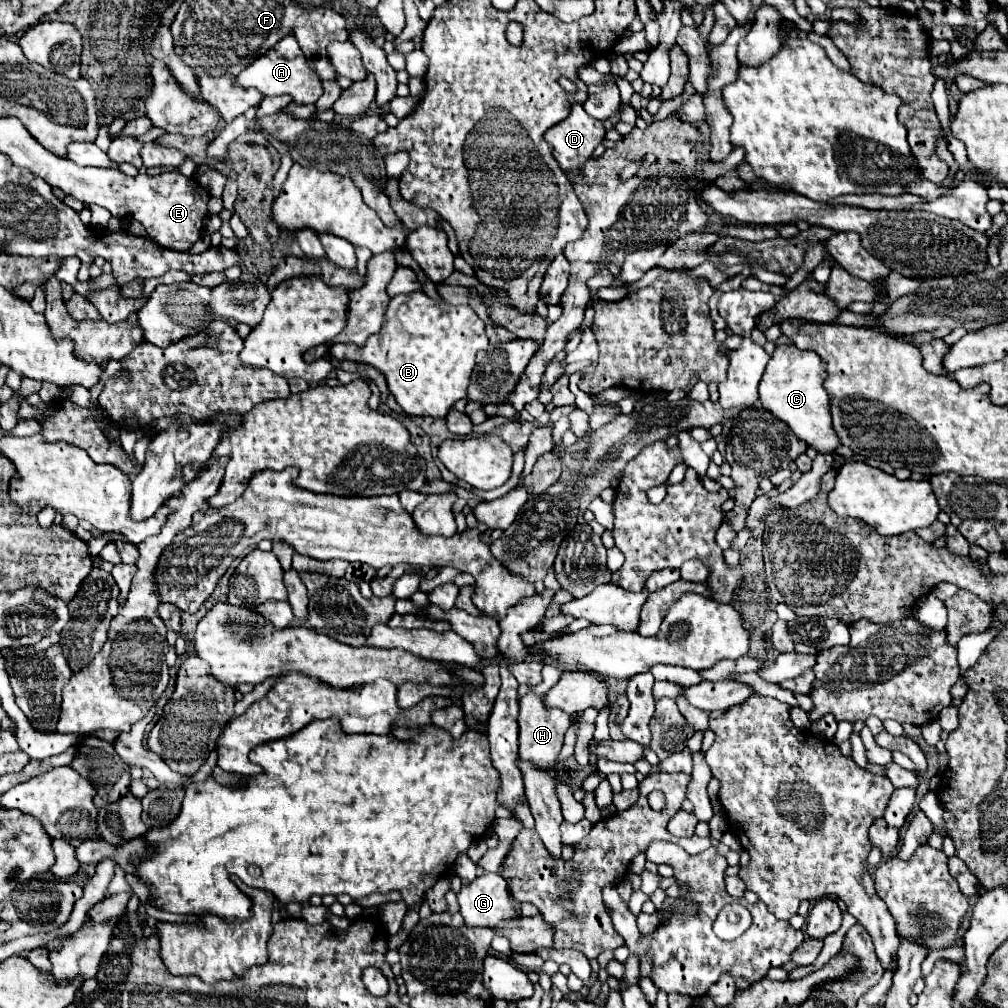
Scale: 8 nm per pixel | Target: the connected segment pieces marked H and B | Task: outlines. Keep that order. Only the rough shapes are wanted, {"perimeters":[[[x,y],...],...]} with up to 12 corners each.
{"perimeters":[[[519,699],[519,759],[551,765],[571,715]],[[423,291],[389,301],[365,347],[409,415],[467,397],[485,323]]]}

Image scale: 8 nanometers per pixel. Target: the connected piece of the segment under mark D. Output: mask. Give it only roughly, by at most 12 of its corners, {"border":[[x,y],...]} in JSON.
{"border":[[573,103],[545,133],[561,169],[577,171],[605,139],[599,119]]}

